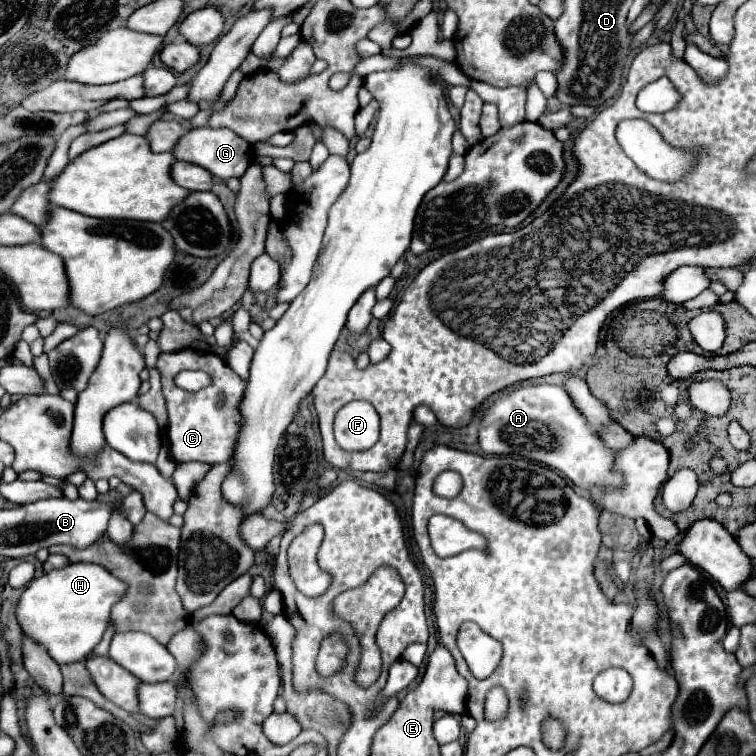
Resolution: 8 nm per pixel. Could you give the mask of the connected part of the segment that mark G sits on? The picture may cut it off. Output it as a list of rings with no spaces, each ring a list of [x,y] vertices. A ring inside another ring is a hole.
[[[211,127],[193,129],[179,141],[179,147],[175,147],[173,153],[179,161],[195,163],[195,165],[211,171],[215,177],[219,177],[223,181],[227,181],[231,177],[241,177],[247,171],[247,167],[253,163],[251,145],[245,139],[241,139],[237,133],[233,133],[231,129],[211,129]]]

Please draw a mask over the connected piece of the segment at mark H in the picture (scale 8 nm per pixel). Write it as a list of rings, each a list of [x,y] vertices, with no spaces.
[[[69,563],[63,569],[55,569],[35,581],[23,591],[17,621],[25,635],[39,639],[49,649],[49,655],[59,663],[83,661],[101,641],[111,607],[127,593],[127,583],[111,575],[107,569],[95,563]]]

